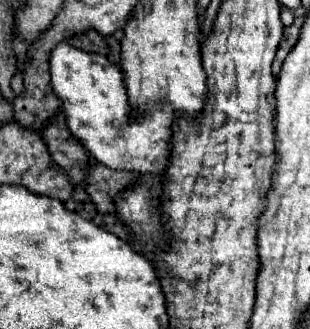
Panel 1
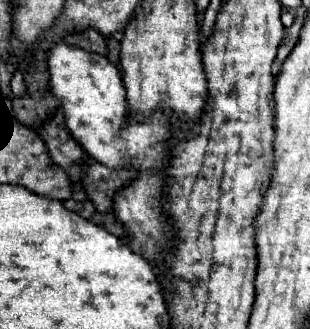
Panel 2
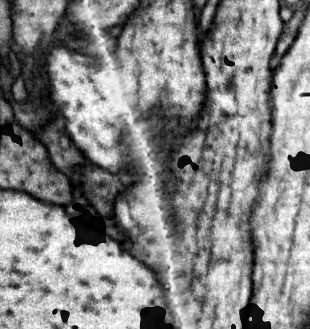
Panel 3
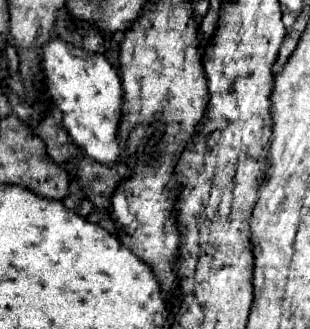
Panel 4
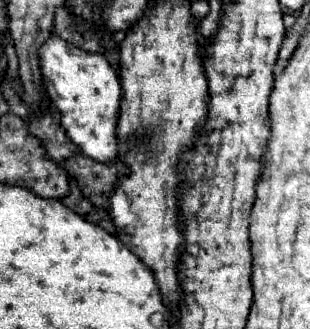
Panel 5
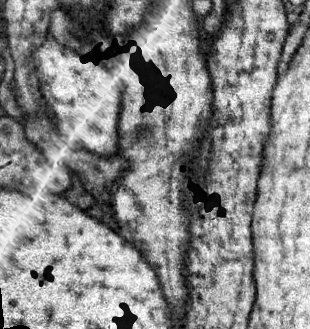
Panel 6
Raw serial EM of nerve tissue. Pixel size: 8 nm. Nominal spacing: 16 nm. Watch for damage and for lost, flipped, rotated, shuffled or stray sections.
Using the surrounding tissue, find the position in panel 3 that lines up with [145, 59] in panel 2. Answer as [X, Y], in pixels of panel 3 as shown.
[143, 54]

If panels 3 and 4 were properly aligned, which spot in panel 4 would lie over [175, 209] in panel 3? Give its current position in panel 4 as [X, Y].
[178, 214]

